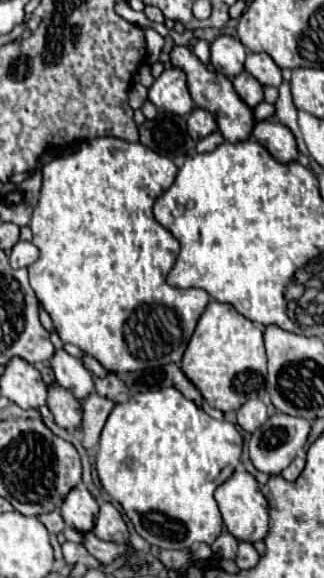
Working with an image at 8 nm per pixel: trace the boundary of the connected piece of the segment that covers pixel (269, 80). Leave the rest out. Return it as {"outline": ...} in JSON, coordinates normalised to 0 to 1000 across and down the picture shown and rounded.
{"outline":[[[762,92],[756,123],[775,126],[806,147],[861,151],[861,144],[873,140],[867,119],[849,112],[849,106],[824,92]]]}

